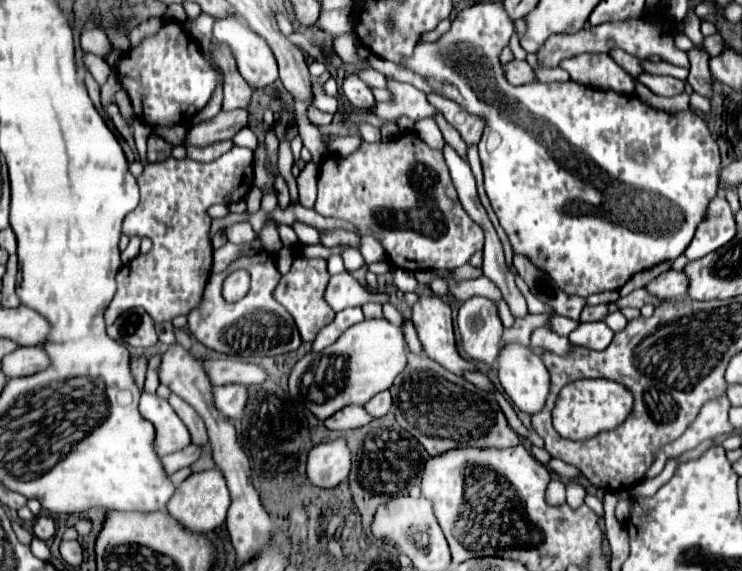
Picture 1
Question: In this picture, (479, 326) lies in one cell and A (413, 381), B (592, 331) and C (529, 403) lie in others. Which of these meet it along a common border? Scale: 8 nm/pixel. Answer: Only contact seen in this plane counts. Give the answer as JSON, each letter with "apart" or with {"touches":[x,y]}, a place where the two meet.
{"A":"apart","B":"apart","C":{"touches":[496,355]}}

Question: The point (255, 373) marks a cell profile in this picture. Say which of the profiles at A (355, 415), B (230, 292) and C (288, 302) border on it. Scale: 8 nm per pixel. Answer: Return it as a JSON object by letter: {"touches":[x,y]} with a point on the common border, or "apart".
{"A":"apart","B":"apart","C":"apart"}

